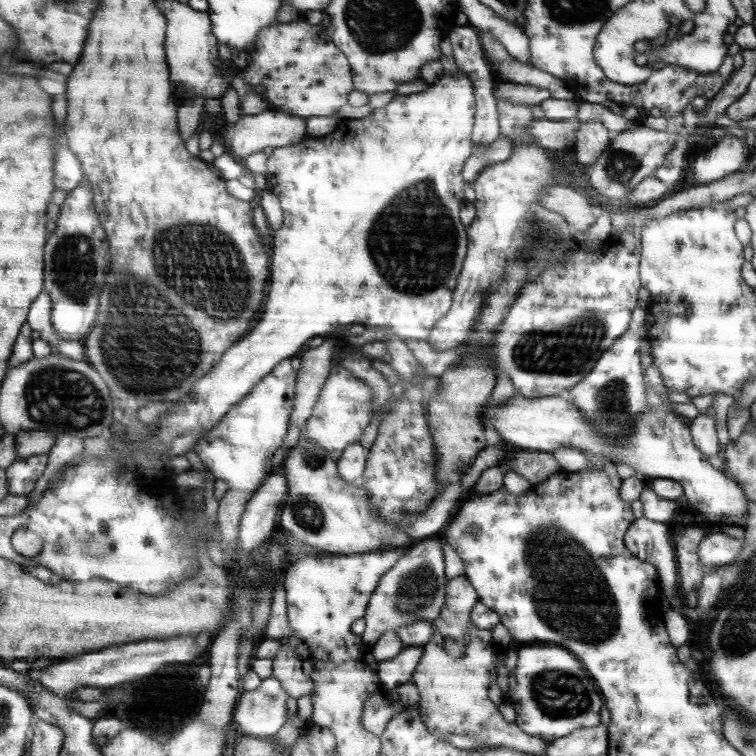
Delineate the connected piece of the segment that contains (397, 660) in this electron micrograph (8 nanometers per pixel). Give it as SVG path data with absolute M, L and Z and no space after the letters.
M420 646L404 647L396 656L390 660L378 662L378 676L381 684L388 690L402 684L411 683L414 671L424 656L424 650Z

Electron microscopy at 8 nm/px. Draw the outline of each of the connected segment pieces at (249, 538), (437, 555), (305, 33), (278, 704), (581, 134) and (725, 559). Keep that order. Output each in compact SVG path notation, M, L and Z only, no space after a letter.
M270 474L245 506L240 523L240 548L244 552L250 554L274 535L286 498L287 480Z
M440 535L419 540L382 576L381 582L377 583L377 590L370 597L369 608L364 616L366 630L361 637L366 646L373 647L386 631L398 632L399 628L417 623L418 620L433 625L433 621L441 615L448 598L442 545Z
M305 20L289 24L275 24L257 36L255 52L252 54L242 78L250 86L262 85L264 92L260 95L267 98L271 110L290 113L304 118L313 116L337 115L338 109L349 103L349 94L353 91L353 77L346 55L336 47L321 26L312 26Z
M270 674L266 680L261 680L258 688L240 693L233 721L244 732L243 736L274 738L288 718L288 692L284 692L284 688L282 682Z
M590 120L590 122L584 122L584 124L580 123L575 136L576 162L586 166L588 171L592 167L592 163L596 161L600 153L609 144L611 140L609 130L606 130L600 122Z
M724 532L708 534L699 546L701 562L705 566L734 563L740 557L742 542L742 539L732 538Z

